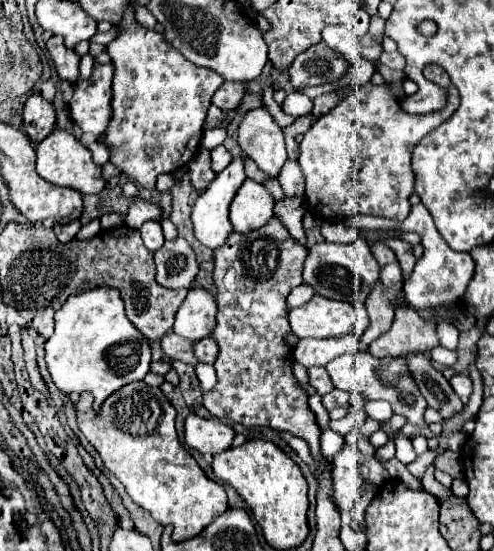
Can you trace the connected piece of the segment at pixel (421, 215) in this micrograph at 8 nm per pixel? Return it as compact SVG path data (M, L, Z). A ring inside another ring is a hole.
M418 204L412 206L410 216L404 221L388 220L377 216L353 216L345 221L349 228L359 228L364 230L399 230L401 232L416 232L422 236L422 246L424 246L424 256L416 260L416 266L412 274L404 282L404 294L406 300L410 302L412 308L444 308L450 310L452 306L456 308L458 304L464 302L466 286L470 278L474 276L474 260L468 252L454 252L446 240L440 236L440 232L434 226L434 220L426 206Z

